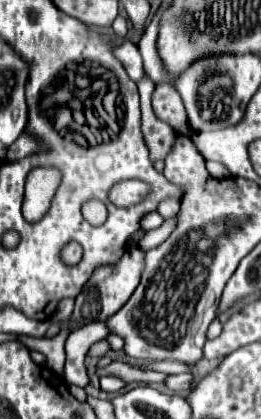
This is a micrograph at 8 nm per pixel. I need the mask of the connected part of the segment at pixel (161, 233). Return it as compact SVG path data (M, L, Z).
M173 216L173 218L169 218L169 220L165 220L163 222L163 226L159 226L157 230L151 230L151 232L147 232L143 238L141 238L141 242L137 244L137 246L141 246L143 250L151 250L151 248L155 248L155 246L159 246L171 232L173 232L173 228L177 226L177 216Z

